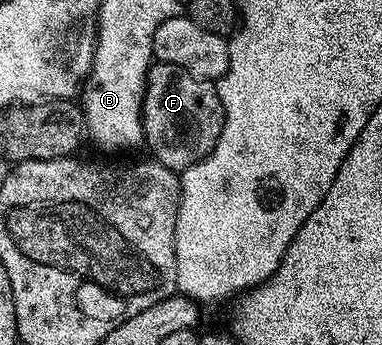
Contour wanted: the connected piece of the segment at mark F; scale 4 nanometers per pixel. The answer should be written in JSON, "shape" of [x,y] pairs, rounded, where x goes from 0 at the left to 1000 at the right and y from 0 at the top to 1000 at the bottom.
{"shape":[[[403,177],[380,235],[369,345],[380,374],[377,420],[403,461],[435,487],[471,499],[531,464],[563,429],[589,357],[579,275],[555,235],[516,226],[435,180]]]}

